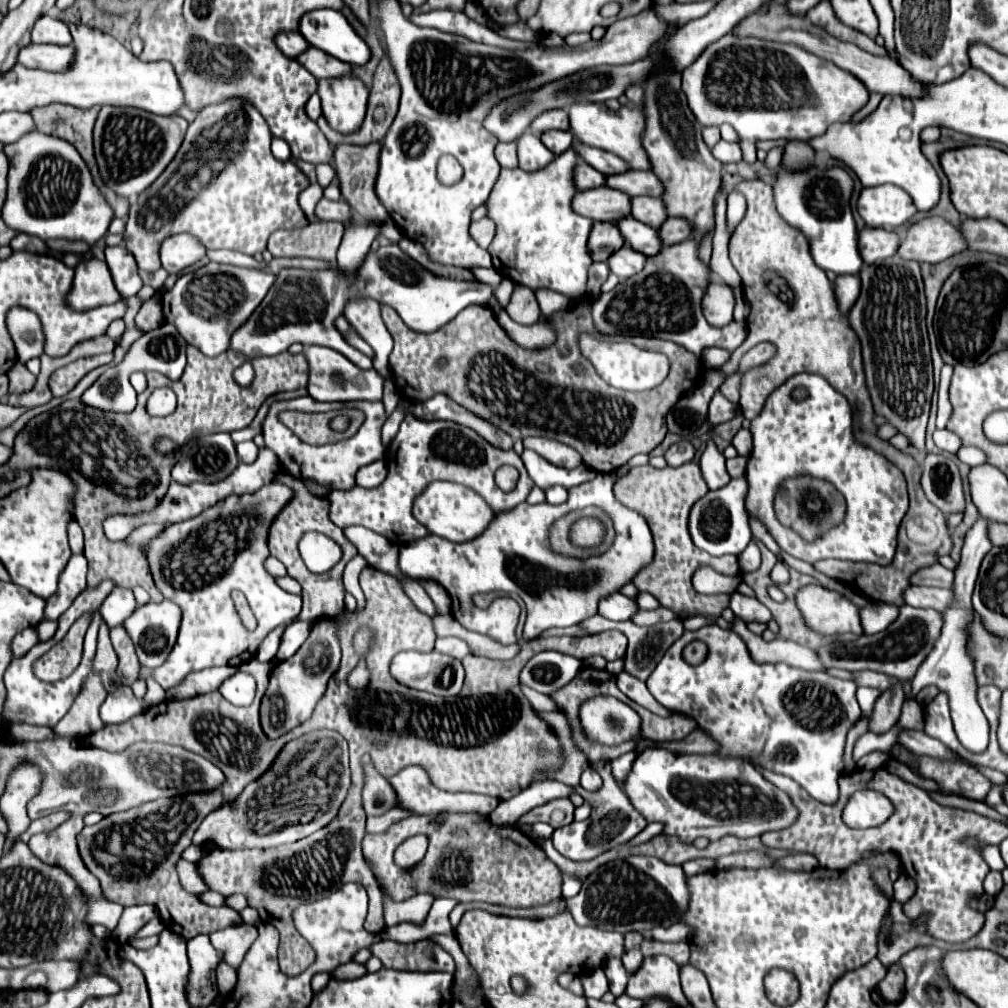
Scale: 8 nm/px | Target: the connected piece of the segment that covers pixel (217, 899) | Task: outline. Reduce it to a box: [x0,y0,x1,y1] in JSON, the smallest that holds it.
[197,891,223,907]

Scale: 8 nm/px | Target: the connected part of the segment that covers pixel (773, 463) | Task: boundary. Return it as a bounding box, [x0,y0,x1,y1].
[745,373,909,565]

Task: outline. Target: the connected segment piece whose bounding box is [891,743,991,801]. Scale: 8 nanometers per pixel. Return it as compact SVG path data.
M899 743L893 745L891 757L915 769L919 775L933 779L939 785L939 793L943 795L959 795L971 801L983 801L987 797L987 791L991 789L991 781L983 777L975 767L969 767L965 763L945 763L927 755L915 755L911 751L905 751L905 747Z

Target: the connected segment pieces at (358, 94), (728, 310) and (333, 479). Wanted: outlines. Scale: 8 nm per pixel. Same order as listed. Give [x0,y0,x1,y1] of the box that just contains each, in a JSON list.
[[317,75,369,133],[701,281,735,327],[263,395,387,489]]

